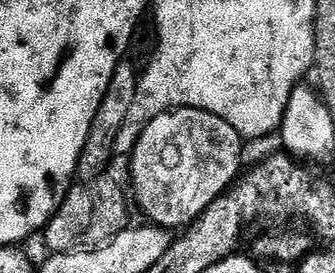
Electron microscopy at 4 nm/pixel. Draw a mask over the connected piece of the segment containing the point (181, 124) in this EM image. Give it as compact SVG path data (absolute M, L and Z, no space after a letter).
M174 108L172 112L159 114L141 131L141 137L135 142L127 160L129 176L133 179L132 199L135 204L137 199L138 206L153 219L150 221L154 225L166 230L188 229L198 218L205 215L207 206L211 206L211 202L229 191L238 179L242 171L241 164L237 161L237 155L241 152L240 144L243 144L243 137L227 122L223 122L223 118L210 112L198 108Z

